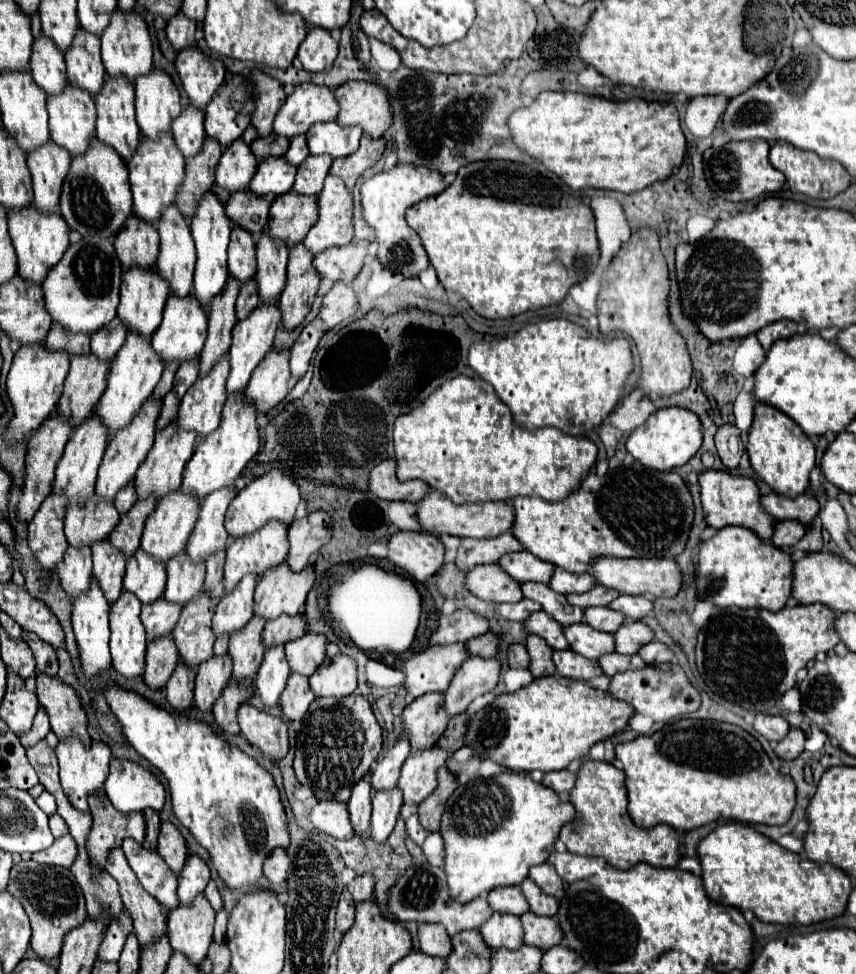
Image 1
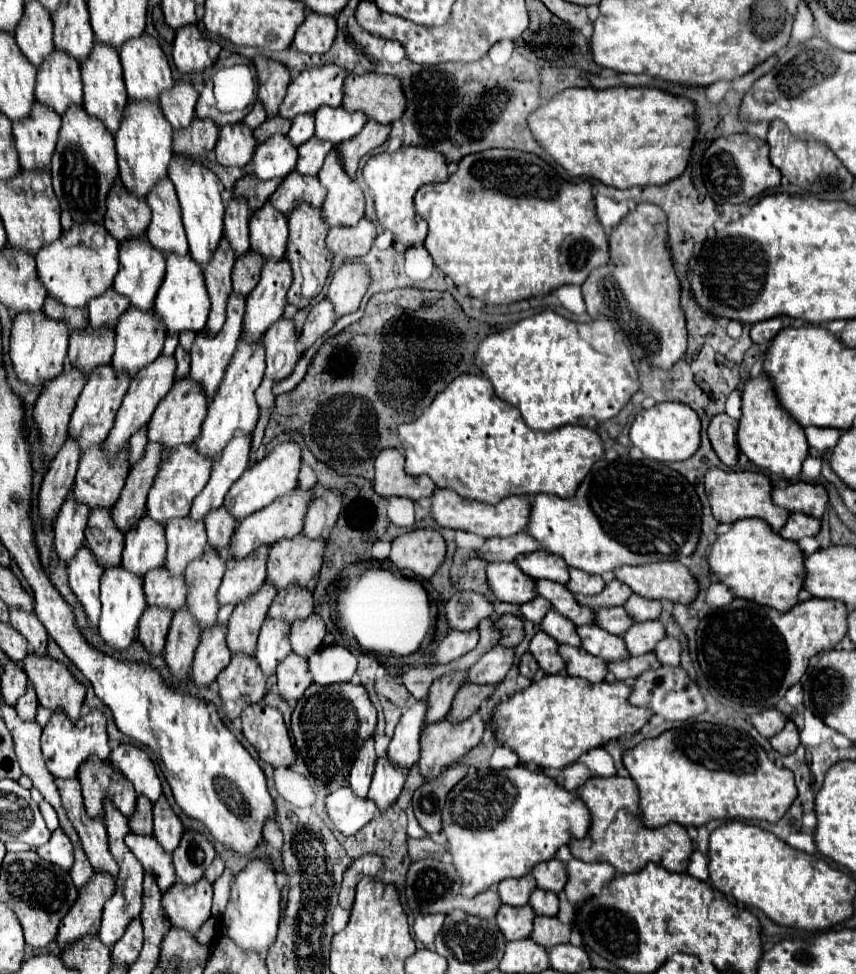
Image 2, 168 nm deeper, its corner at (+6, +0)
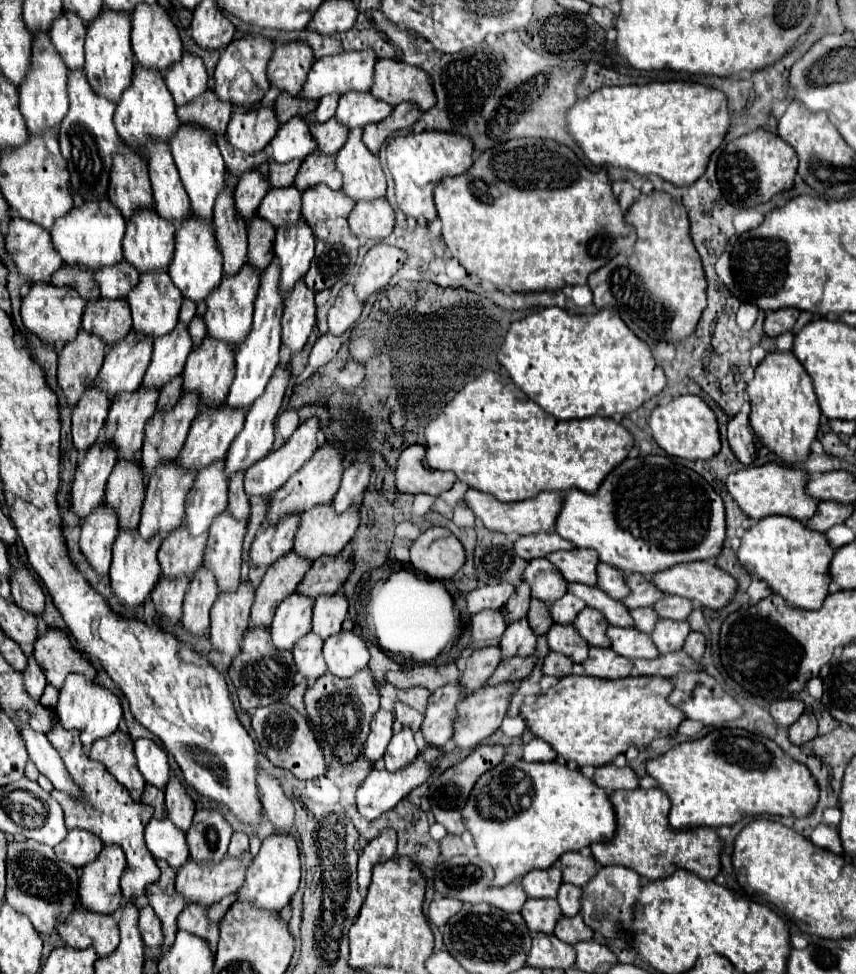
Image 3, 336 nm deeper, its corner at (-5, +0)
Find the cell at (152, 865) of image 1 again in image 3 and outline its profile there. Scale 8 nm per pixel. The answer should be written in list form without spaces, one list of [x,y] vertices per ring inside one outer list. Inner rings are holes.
[[[152,818],[144,834],[146,834],[146,846],[152,852],[152,856],[158,860],[166,860],[168,864],[172,864],[174,870],[178,870],[190,858],[186,834],[178,832],[178,828],[170,824],[168,818],[164,820]]]

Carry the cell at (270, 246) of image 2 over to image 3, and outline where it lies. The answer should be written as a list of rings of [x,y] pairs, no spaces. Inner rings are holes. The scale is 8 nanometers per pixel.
[[[286,186],[286,188],[272,188],[260,208],[258,208],[258,216],[262,216],[264,220],[272,222],[274,228],[278,228],[280,224],[292,224],[298,222],[298,218],[302,216],[302,192],[296,186]]]

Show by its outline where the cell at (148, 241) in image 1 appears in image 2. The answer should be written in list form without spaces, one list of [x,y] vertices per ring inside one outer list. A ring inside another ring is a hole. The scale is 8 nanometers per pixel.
[[[117,180],[107,196],[107,232],[121,244],[125,240],[143,238],[149,222],[151,210],[147,208],[147,202],[135,200],[135,196],[131,196]]]

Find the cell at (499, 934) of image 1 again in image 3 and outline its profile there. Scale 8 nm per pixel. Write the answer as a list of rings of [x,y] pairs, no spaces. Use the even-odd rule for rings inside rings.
[[[536,898],[536,900],[528,900],[524,904],[522,916],[524,916],[530,932],[552,934],[556,922],[562,916],[562,910],[560,910],[558,902],[552,898]]]

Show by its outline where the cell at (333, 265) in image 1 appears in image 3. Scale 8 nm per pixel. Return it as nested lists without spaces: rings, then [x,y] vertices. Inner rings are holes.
[[[386,198],[358,202],[350,214],[352,232],[364,240],[384,240],[394,228],[394,210]]]

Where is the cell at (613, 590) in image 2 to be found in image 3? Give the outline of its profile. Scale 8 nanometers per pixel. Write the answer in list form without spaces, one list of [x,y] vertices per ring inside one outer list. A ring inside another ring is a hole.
[[[630,574],[628,586],[632,588],[632,594],[624,600],[624,604],[630,610],[640,608],[640,606],[654,606],[658,600],[662,600],[666,596],[666,594],[662,594],[660,588],[654,588],[654,584],[642,574]]]

